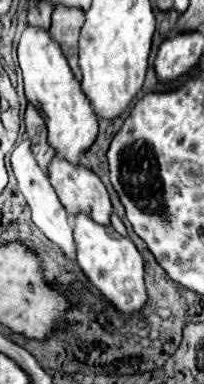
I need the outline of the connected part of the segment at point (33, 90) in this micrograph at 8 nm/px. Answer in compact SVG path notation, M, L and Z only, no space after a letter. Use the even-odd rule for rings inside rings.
M28 26L18 44L18 62L22 68L26 100L34 106L48 128L48 144L54 148L54 156L66 160L70 164L80 164L82 154L94 144L98 134L98 120L80 92L80 84L74 80L70 66L60 50L60 46L52 40L48 30Z

